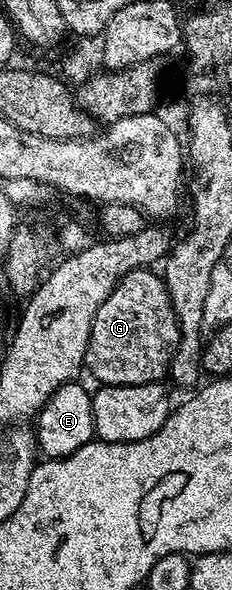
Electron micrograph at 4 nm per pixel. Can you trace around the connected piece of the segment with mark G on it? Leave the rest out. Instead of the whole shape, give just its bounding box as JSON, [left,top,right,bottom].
[85,269,181,387]

